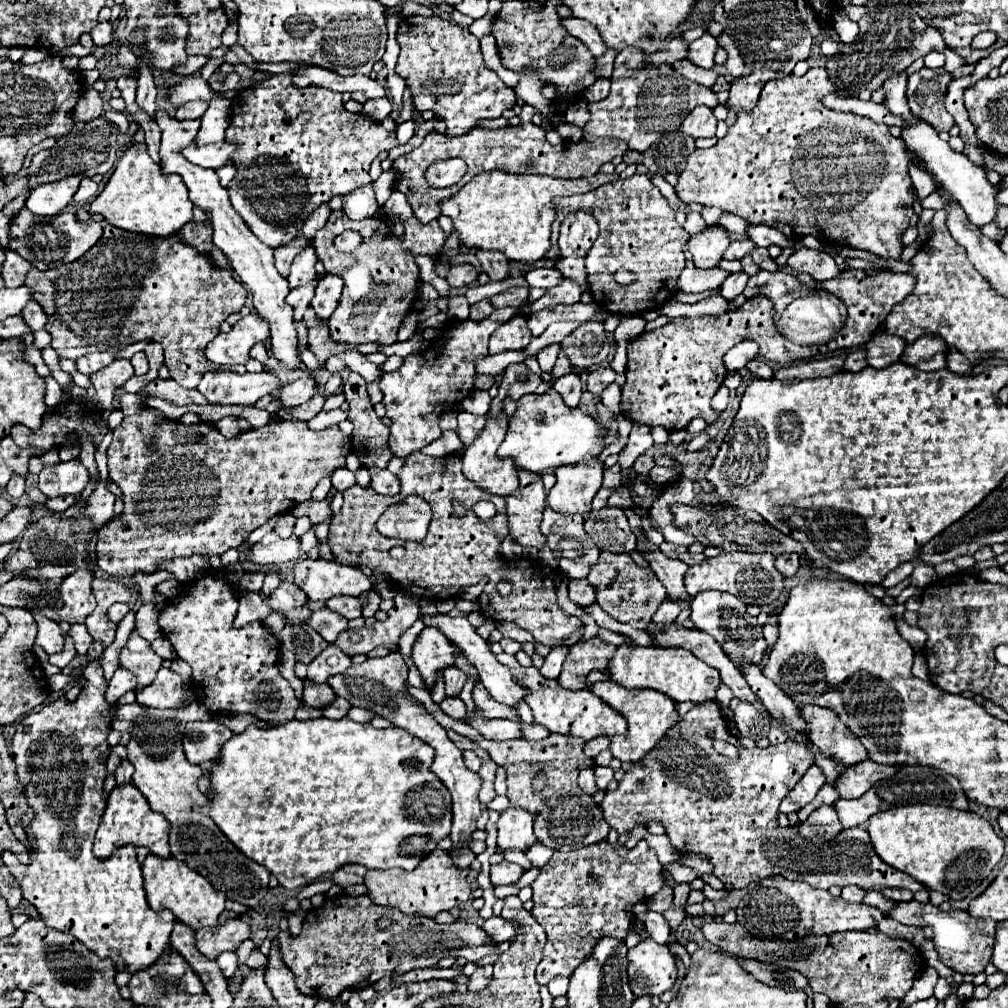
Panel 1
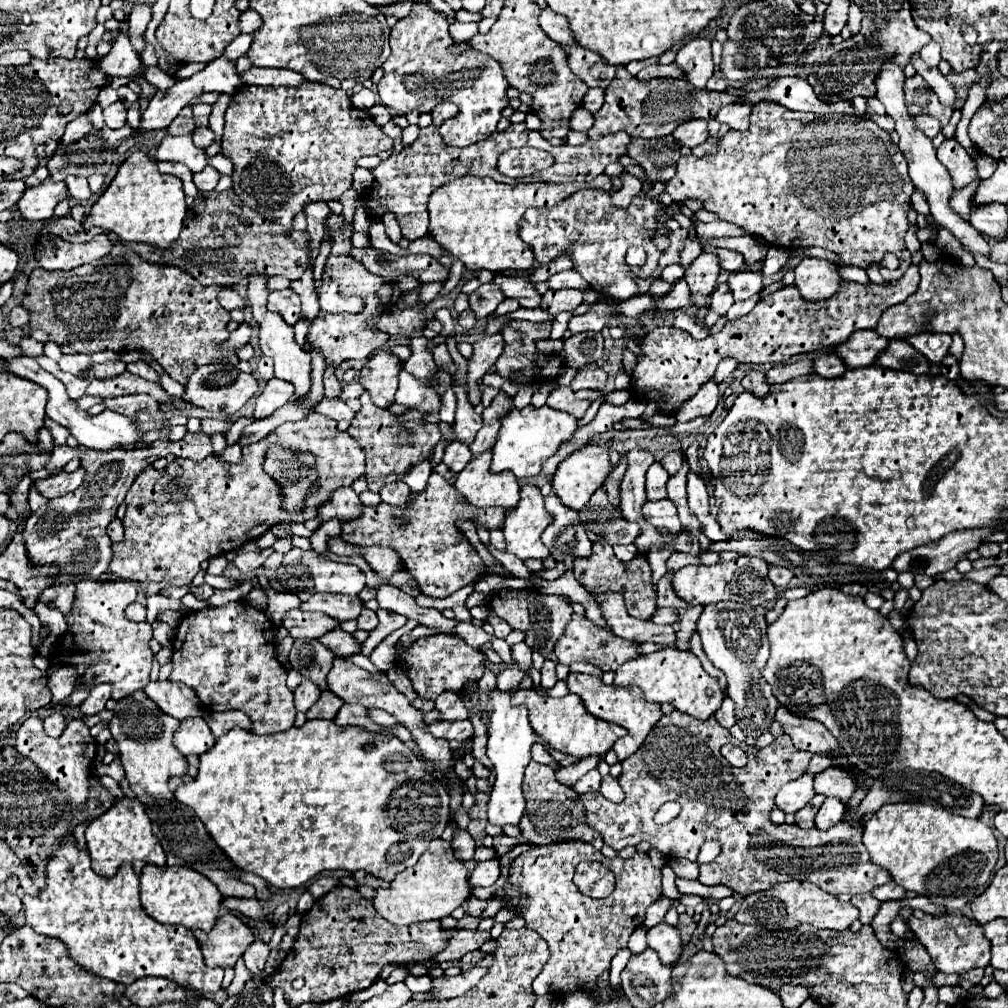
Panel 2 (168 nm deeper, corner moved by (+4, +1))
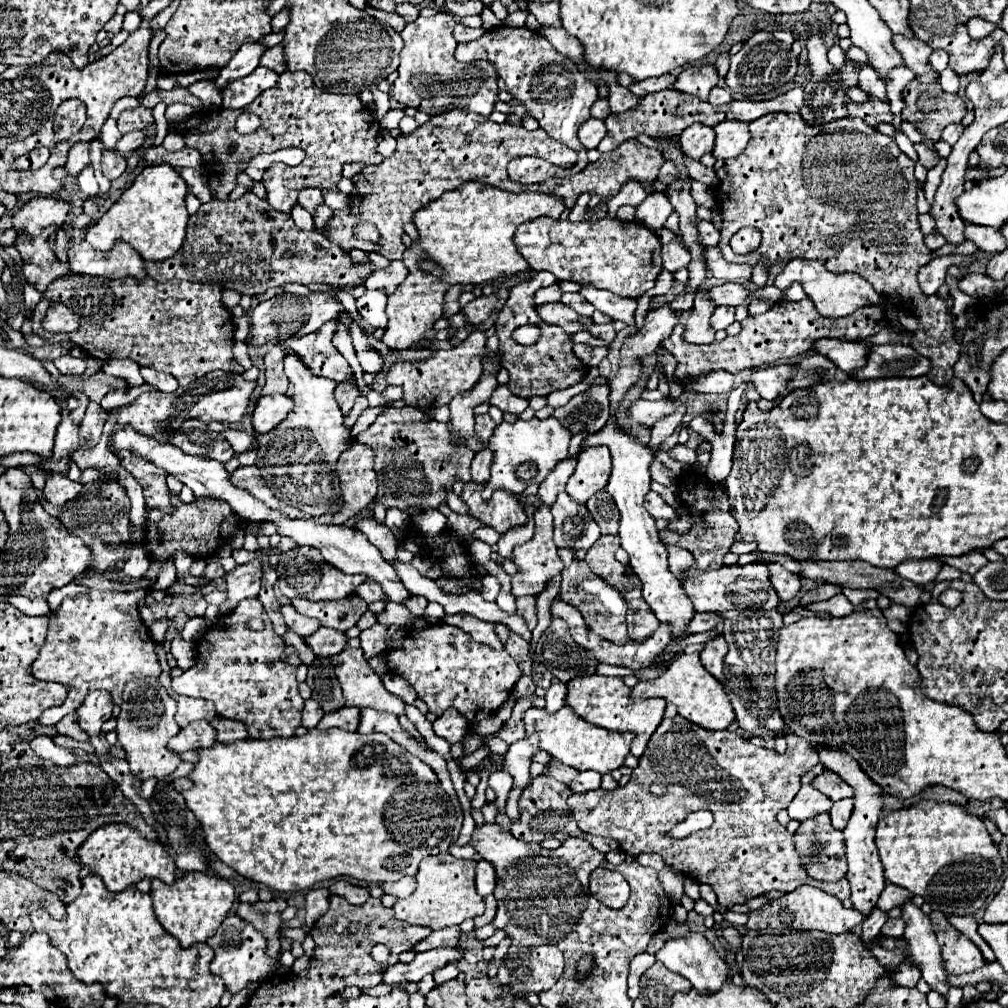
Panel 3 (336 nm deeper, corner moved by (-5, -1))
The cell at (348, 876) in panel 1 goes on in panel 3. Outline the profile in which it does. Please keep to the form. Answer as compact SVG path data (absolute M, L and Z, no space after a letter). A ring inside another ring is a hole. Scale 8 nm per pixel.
M406 876L398 882L390 882L390 884L382 884L382 888L386 890L386 894L398 896L398 898L406 898L416 890L416 878L414 876Z

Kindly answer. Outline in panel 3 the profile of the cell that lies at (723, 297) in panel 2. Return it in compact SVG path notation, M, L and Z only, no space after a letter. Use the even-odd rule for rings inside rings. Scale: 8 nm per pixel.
M718 306L710 318L710 326L714 330L726 330L734 322L734 308L730 306Z

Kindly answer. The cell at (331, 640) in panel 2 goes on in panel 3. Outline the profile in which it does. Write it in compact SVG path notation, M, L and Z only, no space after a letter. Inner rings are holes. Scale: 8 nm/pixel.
M318 628L312 636L304 638L304 642L312 648L312 652L318 658L328 658L338 654L338 650L346 648L346 636L338 630L330 630L330 628Z

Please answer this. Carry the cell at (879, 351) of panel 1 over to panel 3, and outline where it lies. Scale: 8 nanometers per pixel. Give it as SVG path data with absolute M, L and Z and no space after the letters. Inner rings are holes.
M822 338L820 342L814 342L814 350L826 358L830 358L840 370L852 372L858 370L866 364L866 354L870 346L862 342L842 342L842 340L826 340Z

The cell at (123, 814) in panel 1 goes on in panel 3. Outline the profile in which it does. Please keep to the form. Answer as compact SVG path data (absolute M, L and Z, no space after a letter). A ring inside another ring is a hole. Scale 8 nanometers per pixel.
M102 826L90 834L76 850L76 860L90 868L90 874L98 874L110 892L122 892L128 886L138 884L142 878L160 878L166 884L174 884L174 860L168 856L164 844L142 838L128 826Z

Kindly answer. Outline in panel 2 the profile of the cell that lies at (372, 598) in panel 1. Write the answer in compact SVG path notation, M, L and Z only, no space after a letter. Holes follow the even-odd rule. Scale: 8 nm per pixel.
M363 608L363 610L361 610L357 622L359 622L359 628L363 628L363 630L373 630L373 628L379 624L377 614L375 614L373 610L369 610L369 608Z

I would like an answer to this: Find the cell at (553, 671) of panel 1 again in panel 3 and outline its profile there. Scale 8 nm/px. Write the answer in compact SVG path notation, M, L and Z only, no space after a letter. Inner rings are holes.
M552 678L552 686L546 690L546 696L544 696L546 712L548 714L558 712L564 706L564 698L566 698L566 684L562 684L556 678Z

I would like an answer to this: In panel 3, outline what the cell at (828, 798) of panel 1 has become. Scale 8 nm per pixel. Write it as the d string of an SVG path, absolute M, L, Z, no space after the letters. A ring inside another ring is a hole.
M820 814L818 818L810 818L810 820L802 822L798 832L794 834L794 846L796 846L796 852L802 860L802 866L806 868L810 878L816 878L822 882L838 882L838 880L846 878L848 862L846 862L844 834L830 824L828 814Z

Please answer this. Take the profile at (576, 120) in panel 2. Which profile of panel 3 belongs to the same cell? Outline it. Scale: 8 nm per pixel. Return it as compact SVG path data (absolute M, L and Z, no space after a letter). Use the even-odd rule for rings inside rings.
M594 118L586 120L586 122L582 124L582 128L578 130L578 136L580 136L580 140L584 142L584 148L586 148L586 150L596 148L596 146L600 144L600 140L606 136L604 122L598 122L598 120L594 120Z

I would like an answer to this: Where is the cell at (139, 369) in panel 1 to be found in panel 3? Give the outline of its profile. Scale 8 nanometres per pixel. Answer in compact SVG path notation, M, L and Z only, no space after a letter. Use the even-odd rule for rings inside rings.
M140 368L140 374L146 380L146 384L154 386L156 390L174 392L178 388L178 380L174 380L174 376L170 376L170 374L164 374L164 372L158 372L152 368Z

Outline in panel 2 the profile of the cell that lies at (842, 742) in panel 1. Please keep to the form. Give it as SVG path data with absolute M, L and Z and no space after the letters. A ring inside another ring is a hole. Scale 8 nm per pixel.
M815 754L813 758L811 758L811 764L809 764L809 772L811 774L819 774L819 772L823 772L825 768L829 768L829 766L833 766L835 764L835 758L833 756L825 756L825 754Z

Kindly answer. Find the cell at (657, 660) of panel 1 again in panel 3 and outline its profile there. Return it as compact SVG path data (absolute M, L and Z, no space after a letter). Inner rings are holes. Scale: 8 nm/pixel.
M682 654L676 660L672 660L670 668L652 682L638 682L636 688L632 688L634 698L664 698L666 702L672 702L678 708L678 714L686 720L694 722L700 728L706 730L726 730L734 722L734 710L732 704L722 688L722 684L702 666L700 654Z

